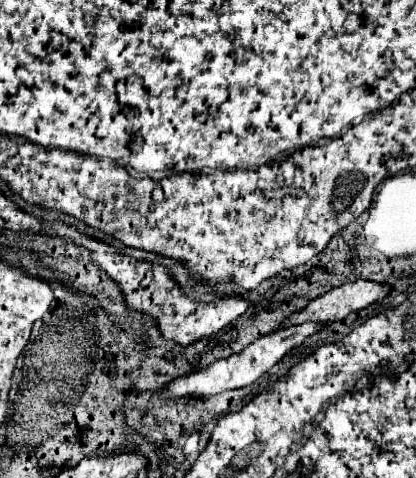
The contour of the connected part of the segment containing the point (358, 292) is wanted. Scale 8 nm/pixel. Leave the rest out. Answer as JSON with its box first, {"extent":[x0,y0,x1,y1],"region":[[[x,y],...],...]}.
{"extent":[281,280,389,328],"region":[[[357,280],[353,284],[347,282],[311,300],[303,310],[293,312],[289,318],[285,318],[281,326],[287,328],[303,322],[323,322],[323,324],[337,322],[349,316],[351,312],[367,308],[375,300],[383,298],[387,292],[389,292],[387,284],[375,284],[369,280]]]}

